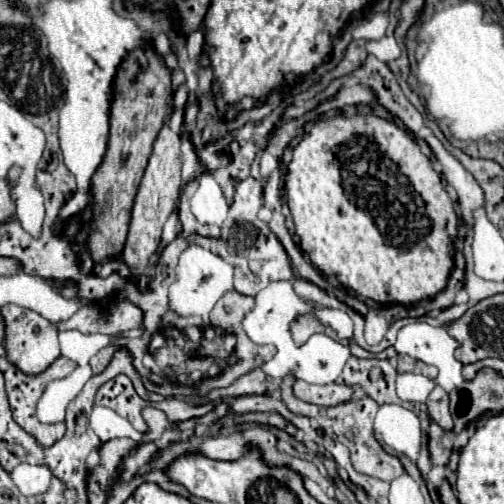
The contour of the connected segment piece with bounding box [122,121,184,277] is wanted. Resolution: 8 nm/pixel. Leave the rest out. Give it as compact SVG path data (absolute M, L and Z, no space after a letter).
M168 121L158 133L158 139L154 141L154 149L148 161L148 167L144 171L142 183L138 187L138 195L134 199L134 209L132 209L132 221L130 221L130 231L128 239L122 251L124 263L130 267L132 277L140 277L144 269L152 263L152 253L156 253L160 245L160 235L162 235L162 225L166 223L168 215L174 211L180 191L182 191L182 161L180 161L180 145L182 145L182 135L174 133L168 127Z

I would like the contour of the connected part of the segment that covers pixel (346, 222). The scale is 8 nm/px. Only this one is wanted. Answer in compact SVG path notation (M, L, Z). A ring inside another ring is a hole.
M340 113L334 115L326 121L318 121L312 125L310 133L302 137L302 141L298 145L294 145L292 149L292 161L288 163L288 173L284 179L284 189L288 195L288 207L292 211L294 217L294 231L300 237L300 249L308 253L308 259L320 269L322 275L326 277L336 277L344 287L354 289L360 297L364 299L374 299L380 305L392 305L392 303L400 303L400 305L414 305L418 301L424 299L432 299L438 291L442 291L446 287L450 269L452 269L452 257L450 257L450 229L458 225L458 217L454 213L454 203L450 199L450 195L446 193L440 175L432 169L428 157L420 151L420 145L416 143L416 139L412 139L404 129L400 129L394 121L376 117L372 113ZM360 149L374 149L374 157L368 161L368 169L364 173L364 177L360 179Z

